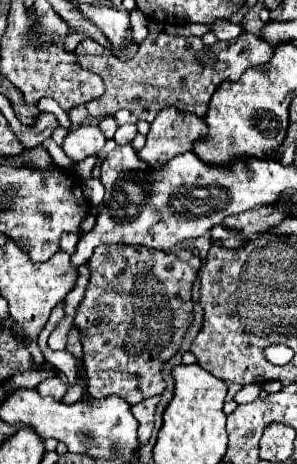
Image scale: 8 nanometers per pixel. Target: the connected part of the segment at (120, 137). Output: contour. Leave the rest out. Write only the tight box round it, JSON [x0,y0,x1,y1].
[115,124,137,144]

